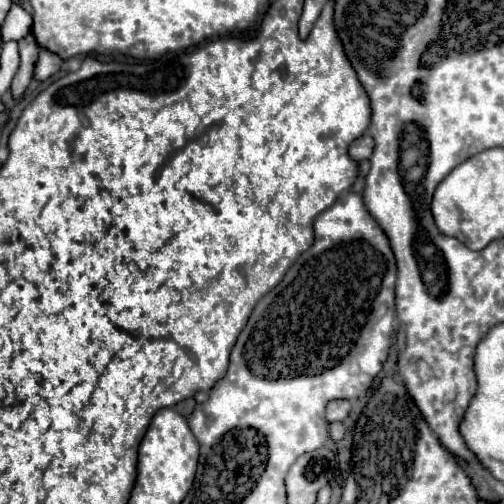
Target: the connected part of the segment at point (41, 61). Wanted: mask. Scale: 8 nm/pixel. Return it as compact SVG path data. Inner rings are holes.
M40 49L40 57L36 61L36 67L34 67L34 75L32 77L36 81L46 81L54 73L58 73L60 67L62 67L62 59L56 53L50 53L46 49Z

